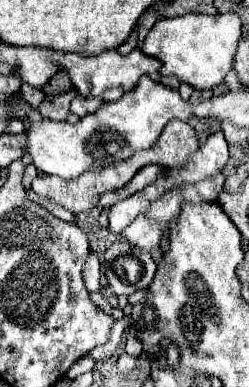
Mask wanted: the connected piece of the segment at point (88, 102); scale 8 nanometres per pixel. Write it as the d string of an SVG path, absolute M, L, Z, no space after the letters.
M76 96L74 100L72 100L72 106L70 106L70 112L72 114L76 114L76 116L88 116L88 114L94 114L98 108L100 108L100 104L102 104L102 100L98 100L98 98L94 98L94 96Z

